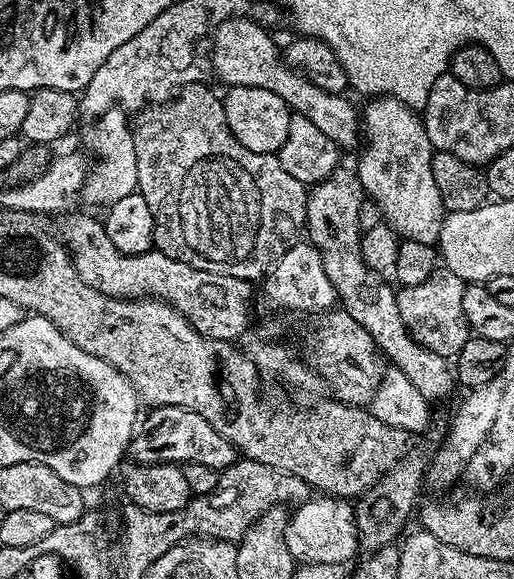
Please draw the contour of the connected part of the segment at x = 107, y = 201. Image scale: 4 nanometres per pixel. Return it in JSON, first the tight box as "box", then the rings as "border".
{"box":[83,107,137,207],"border":[[[118,107],[104,109],[88,125],[91,126],[83,133],[83,141],[88,149],[86,152],[99,157],[99,162],[90,166],[85,193],[86,196],[91,196],[93,204],[109,207],[117,203],[117,199],[125,199],[125,195],[136,192],[137,189],[137,155],[131,138],[133,129],[128,114]]]}

